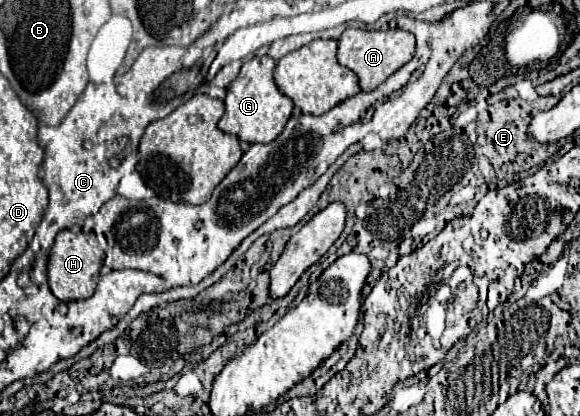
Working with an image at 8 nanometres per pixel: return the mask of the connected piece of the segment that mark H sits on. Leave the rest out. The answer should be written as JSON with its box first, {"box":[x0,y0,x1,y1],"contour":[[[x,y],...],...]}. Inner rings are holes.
{"box":[48,230,104,302],"contour":[[[74,230],[58,232],[56,242],[50,250],[50,260],[48,260],[48,282],[50,282],[52,294],[62,302],[90,298],[98,284],[102,262],[104,262],[104,250],[100,248],[94,232],[88,232],[88,234],[74,232]]]}

